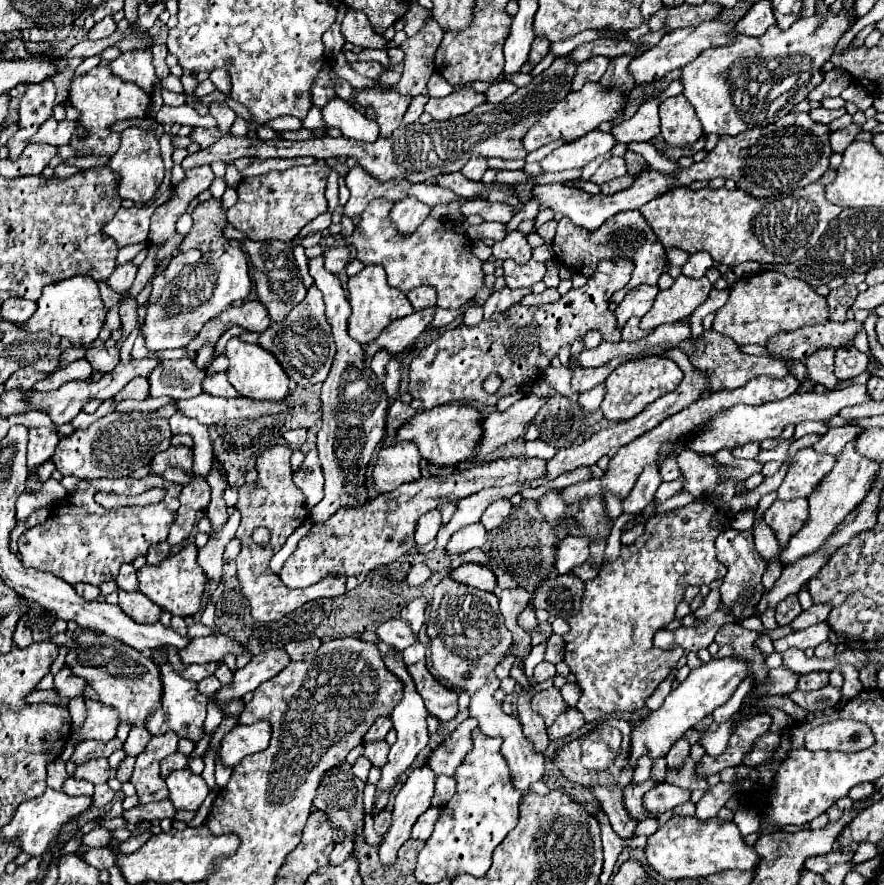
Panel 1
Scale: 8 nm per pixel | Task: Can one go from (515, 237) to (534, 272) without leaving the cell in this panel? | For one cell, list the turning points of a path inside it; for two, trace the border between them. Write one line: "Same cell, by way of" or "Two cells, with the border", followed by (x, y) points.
Two cells, with the border (504, 261), (510, 259), (514, 262), (517, 262), (518, 264), (524, 265), (526, 264), (526, 262), (529, 262), (532, 259)

